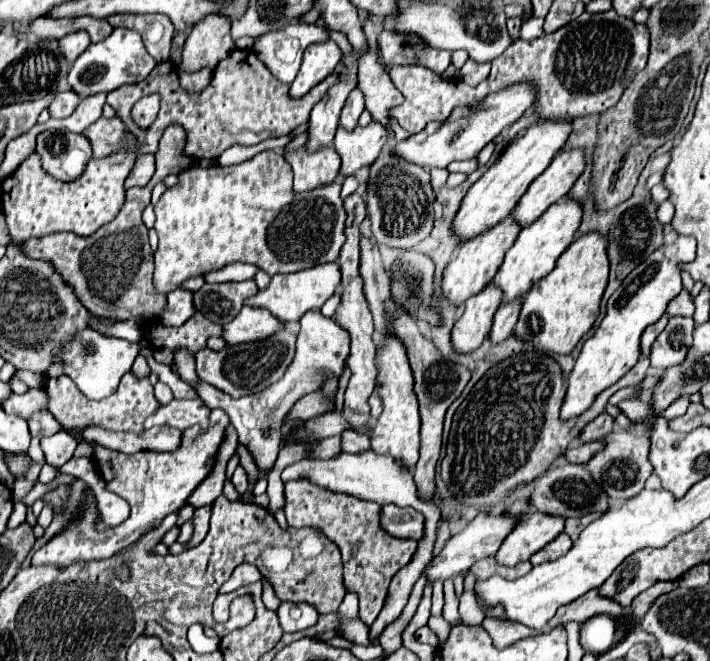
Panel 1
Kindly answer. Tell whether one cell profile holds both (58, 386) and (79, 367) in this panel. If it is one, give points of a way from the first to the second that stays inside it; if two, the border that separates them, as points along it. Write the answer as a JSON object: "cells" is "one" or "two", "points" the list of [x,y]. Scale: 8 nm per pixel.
{"cells":"two","points":[[46,378],[52,379],[52,377],[68,376],[73,379],[73,384],[76,384],[77,388],[88,399],[104,399]]}

